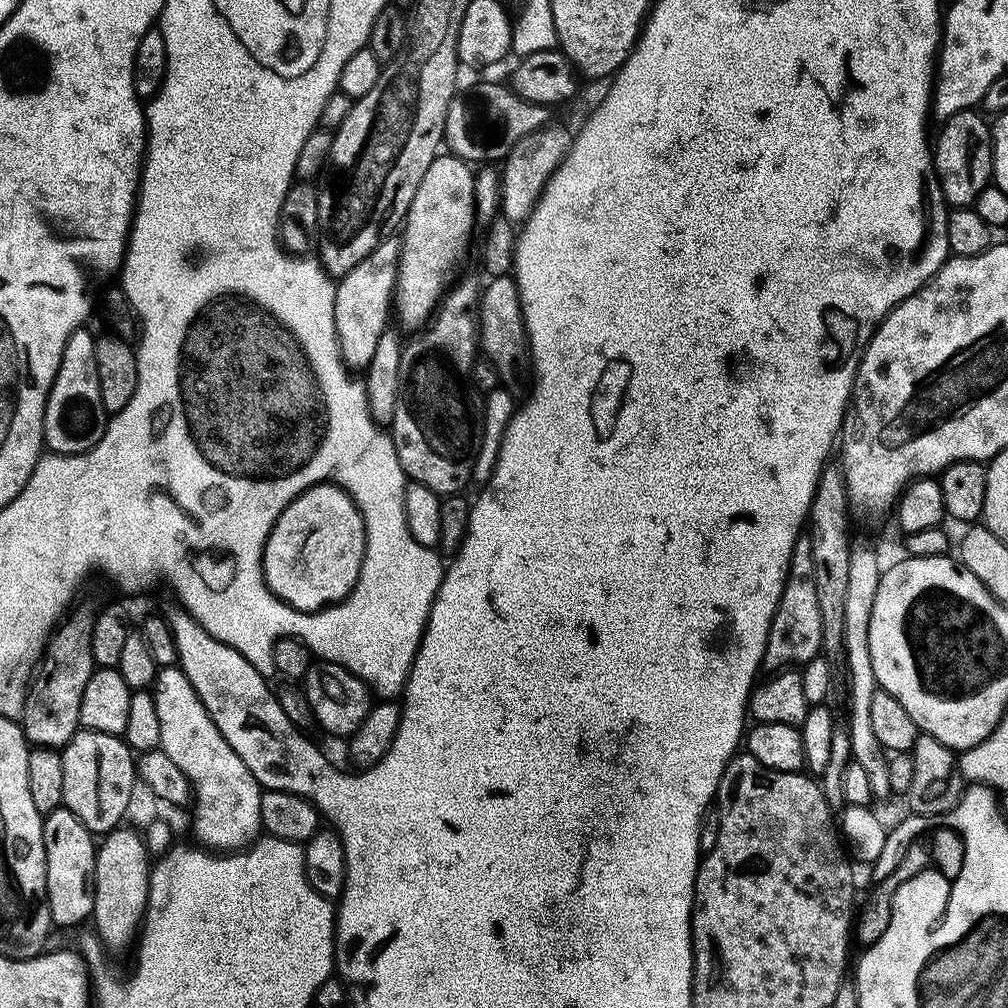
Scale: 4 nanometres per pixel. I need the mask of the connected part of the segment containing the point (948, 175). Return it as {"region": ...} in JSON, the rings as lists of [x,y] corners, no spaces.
{"region":[[[979,111],[954,114],[954,118],[943,121],[940,137],[934,140],[934,167],[936,177],[940,179],[940,189],[944,195],[944,203],[949,209],[972,208],[981,194],[994,184],[994,154],[992,153],[992,128],[983,120]]]}

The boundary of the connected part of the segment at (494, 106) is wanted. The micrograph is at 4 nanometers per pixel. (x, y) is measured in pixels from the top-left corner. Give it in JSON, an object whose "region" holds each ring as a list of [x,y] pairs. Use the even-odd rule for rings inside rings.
{"region":[[[484,84],[466,102],[459,101],[448,111],[447,128],[444,131],[445,147],[451,155],[471,164],[484,160],[507,159],[514,146],[531,133],[547,127],[551,111],[539,104],[526,102],[511,87],[500,84]]]}

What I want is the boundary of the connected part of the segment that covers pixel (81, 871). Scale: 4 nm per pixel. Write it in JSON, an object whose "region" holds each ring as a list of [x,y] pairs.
{"region":[[[66,807],[54,810],[44,817],[44,841],[46,842],[46,886],[48,905],[53,925],[60,928],[76,928],[89,923],[94,914],[94,874],[96,873],[97,837],[92,835],[75,814]]]}

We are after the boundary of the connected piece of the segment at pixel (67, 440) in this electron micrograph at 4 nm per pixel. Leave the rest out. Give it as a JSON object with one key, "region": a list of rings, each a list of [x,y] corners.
{"region":[[[87,327],[80,328],[70,338],[70,342],[66,342],[66,354],[62,354],[62,366],[58,370],[58,378],[54,382],[50,398],[46,402],[44,442],[47,451],[58,456],[86,454],[90,450],[94,450],[94,446],[98,446],[98,442],[102,442],[104,435],[108,433],[110,413],[106,411],[102,402],[102,382],[98,378],[98,366],[96,365],[98,362],[97,337],[91,336],[88,331]]]}

